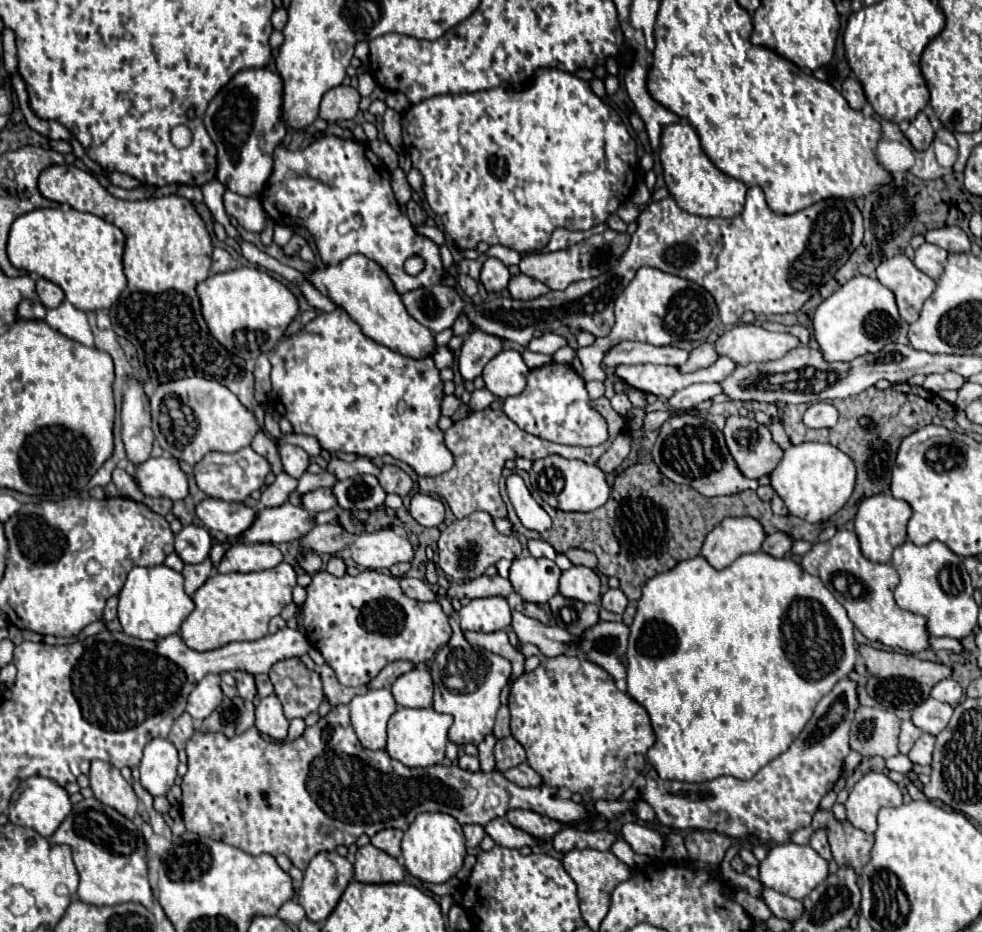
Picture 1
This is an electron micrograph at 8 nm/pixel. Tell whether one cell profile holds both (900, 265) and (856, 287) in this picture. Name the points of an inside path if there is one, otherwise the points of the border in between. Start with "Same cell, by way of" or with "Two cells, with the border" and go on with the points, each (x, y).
Two cells, with the border (874, 277), (877, 277), (877, 280), (883, 286), (889, 288), (895, 295), (899, 316), (903, 322)

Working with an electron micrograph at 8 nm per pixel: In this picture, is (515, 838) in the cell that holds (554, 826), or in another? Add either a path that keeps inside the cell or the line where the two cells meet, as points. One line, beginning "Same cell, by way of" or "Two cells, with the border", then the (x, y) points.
Two cells, with the border (506, 817), (515, 828), (520, 828), (542, 841)

